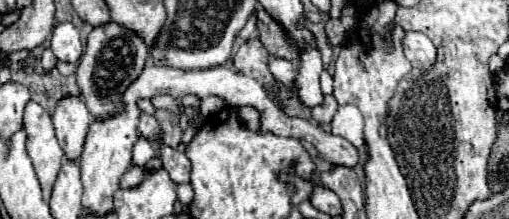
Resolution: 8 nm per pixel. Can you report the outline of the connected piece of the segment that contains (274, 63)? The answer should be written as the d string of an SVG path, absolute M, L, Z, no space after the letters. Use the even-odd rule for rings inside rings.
M273 57L271 63L271 73L283 83L285 89L289 89L293 95L297 93L297 87L295 87L295 79L297 79L297 65L293 61L287 61L287 59L279 59L279 57Z

